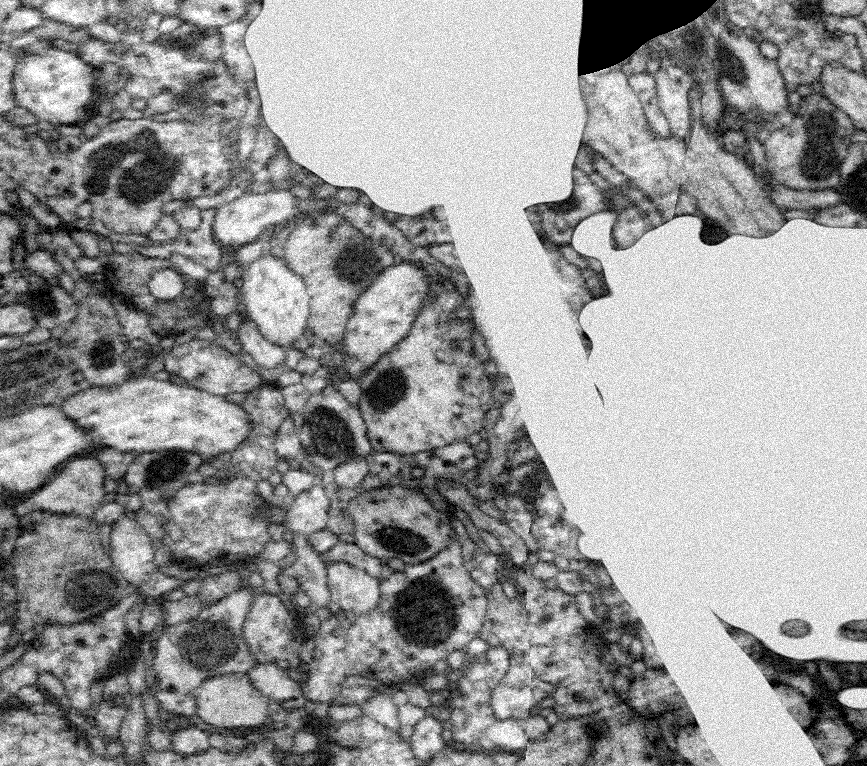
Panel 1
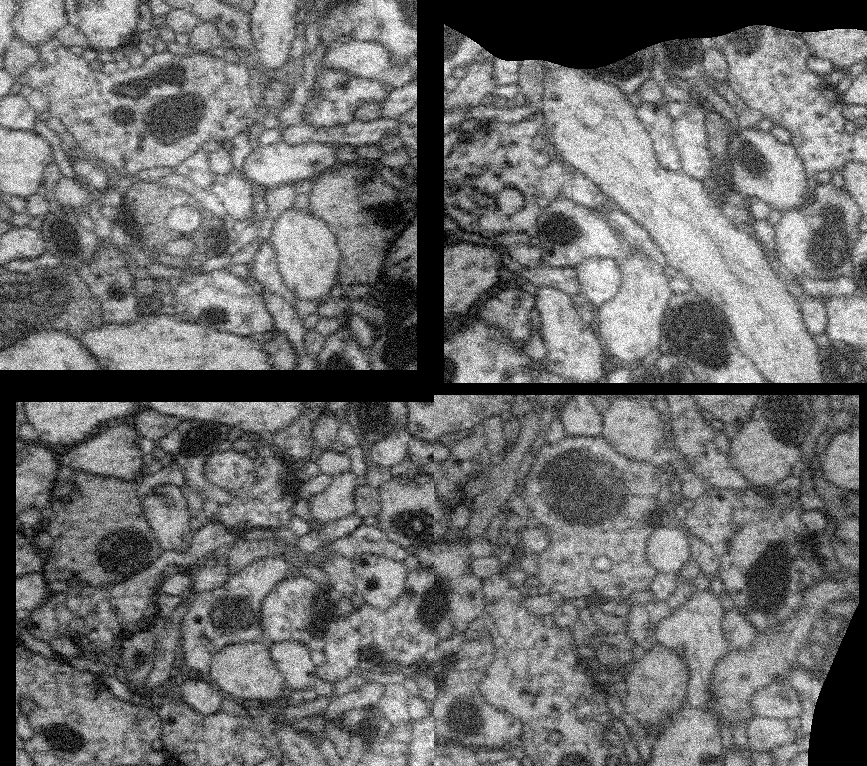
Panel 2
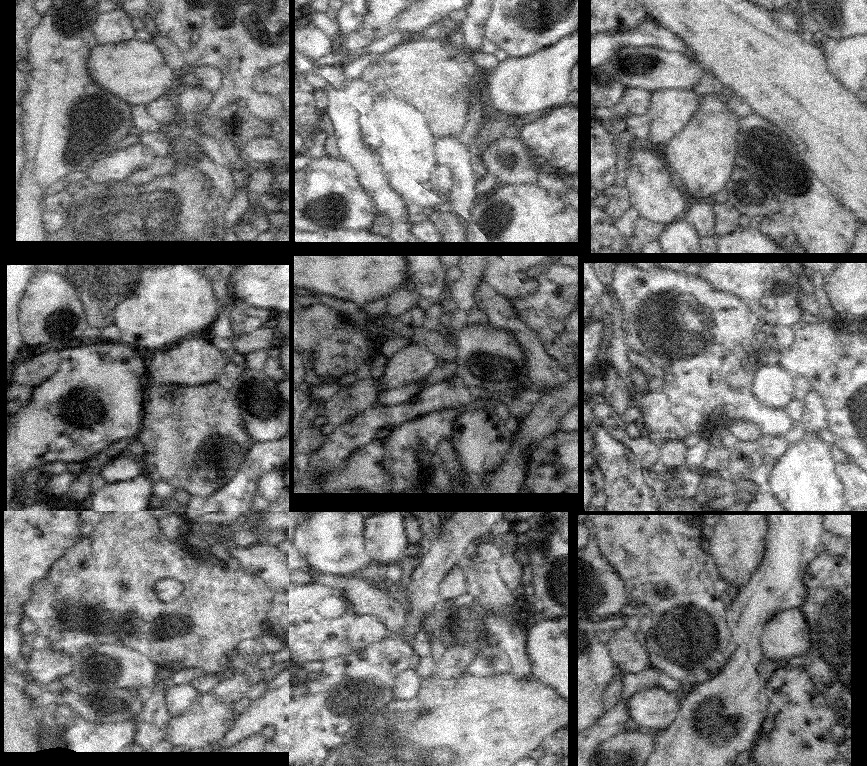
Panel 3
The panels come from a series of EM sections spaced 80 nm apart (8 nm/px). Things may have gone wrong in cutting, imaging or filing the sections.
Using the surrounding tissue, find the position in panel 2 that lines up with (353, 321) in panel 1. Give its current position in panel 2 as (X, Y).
(382, 271)

